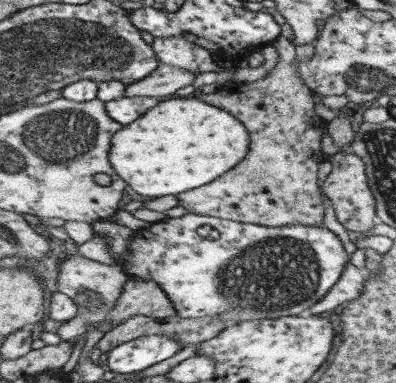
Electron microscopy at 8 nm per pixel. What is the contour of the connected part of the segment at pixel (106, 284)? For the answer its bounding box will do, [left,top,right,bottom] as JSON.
[55,249,132,341]

